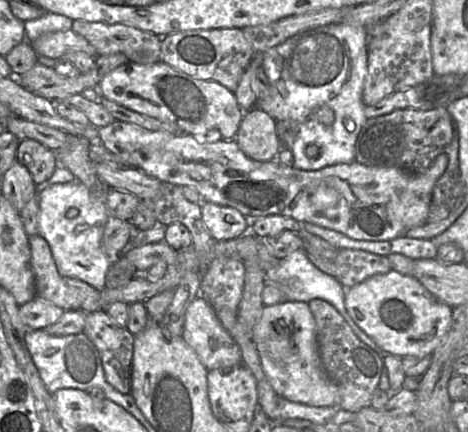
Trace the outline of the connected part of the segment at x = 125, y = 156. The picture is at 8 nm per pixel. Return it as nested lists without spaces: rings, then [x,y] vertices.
[[[116,120],[96,130],[96,141],[122,165],[136,168],[161,182],[181,187],[191,186],[199,192],[202,202],[235,208],[249,220],[269,215],[288,216],[302,224],[313,223],[341,232],[355,240],[368,241],[392,240],[403,236],[414,227],[423,226],[427,222],[434,186],[448,165],[448,156],[440,154],[422,173],[408,172],[399,167],[367,166],[357,161],[305,171],[285,167],[276,160],[252,160],[240,149],[235,138],[206,143],[191,135],[153,132]]]

